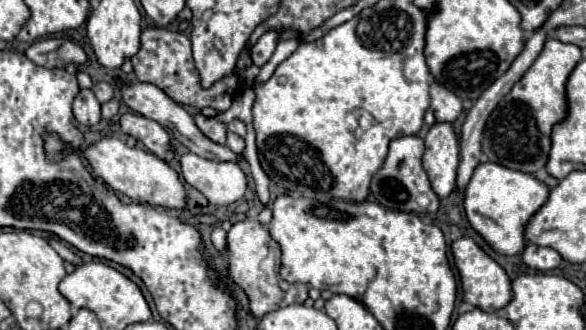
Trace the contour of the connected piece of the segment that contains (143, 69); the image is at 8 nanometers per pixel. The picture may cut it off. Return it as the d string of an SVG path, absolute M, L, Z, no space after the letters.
M145 28L141 32L141 48L139 52L131 58L133 62L133 72L135 72L135 78L139 82L149 82L149 84L155 84L159 86L169 98L173 98L177 104L187 104L187 106L195 106L197 110L201 108L215 108L217 112L225 112L231 104L233 104L233 98L241 92L243 84L239 80L239 74L243 72L243 68L251 66L251 60L249 60L249 52L245 50L241 56L239 56L239 64L237 64L237 74L231 74L231 76L225 76L223 80L217 80L209 90L203 90L201 84L199 84L199 72L195 68L195 62L193 62L193 54L191 54L191 42L187 36L183 36L181 32L173 32L173 30L167 30L167 28Z

